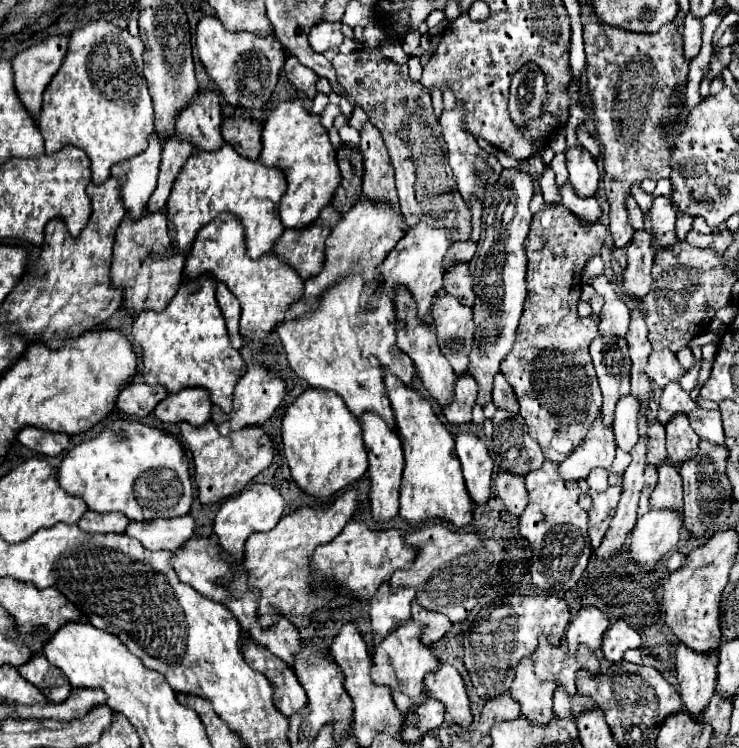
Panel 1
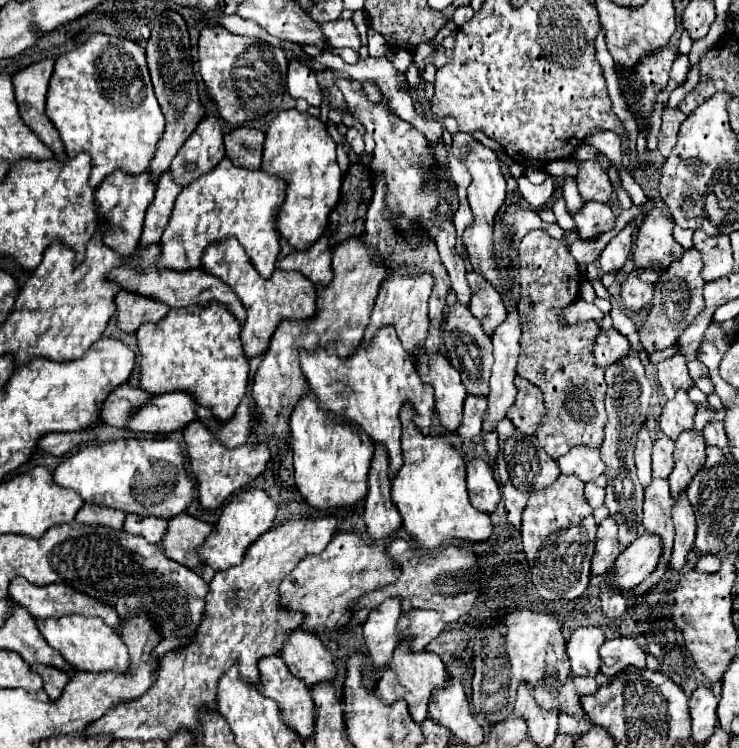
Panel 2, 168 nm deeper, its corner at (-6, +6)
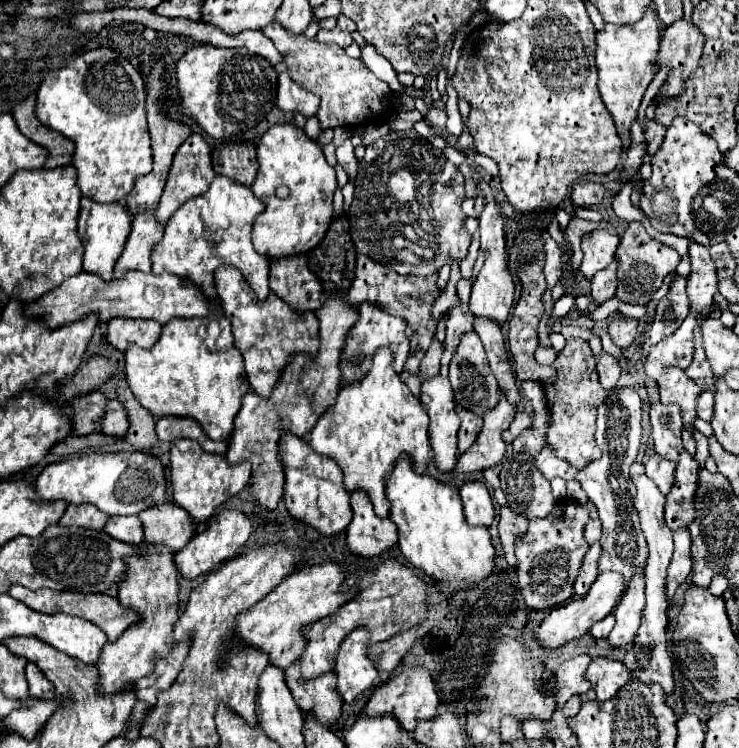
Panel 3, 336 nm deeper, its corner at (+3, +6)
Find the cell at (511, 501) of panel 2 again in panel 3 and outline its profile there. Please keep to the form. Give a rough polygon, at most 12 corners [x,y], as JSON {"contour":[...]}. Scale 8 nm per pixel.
{"contour":[[501,506],[497,528],[509,566],[517,560],[513,544],[525,534],[527,518]]}

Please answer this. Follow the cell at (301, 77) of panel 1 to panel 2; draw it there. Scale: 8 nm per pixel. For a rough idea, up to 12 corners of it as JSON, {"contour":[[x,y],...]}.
{"contour":[[302,62],[288,66],[288,92],[322,106],[316,74]]}

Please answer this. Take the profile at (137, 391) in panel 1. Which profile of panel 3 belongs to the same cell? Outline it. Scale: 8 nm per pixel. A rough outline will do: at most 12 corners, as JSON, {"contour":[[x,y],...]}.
{"contour":[[107,396],[73,400],[73,432],[101,432]]}

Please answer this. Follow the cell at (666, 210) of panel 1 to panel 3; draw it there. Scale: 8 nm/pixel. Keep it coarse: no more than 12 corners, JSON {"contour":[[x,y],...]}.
{"contour":[[639,222],[623,232],[615,256],[615,296],[645,304],[681,260]]}

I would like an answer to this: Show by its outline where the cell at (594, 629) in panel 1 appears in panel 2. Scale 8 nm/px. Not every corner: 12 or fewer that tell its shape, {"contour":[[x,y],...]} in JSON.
{"contour":[[578,628],[566,644],[574,676],[600,672],[600,628]]}

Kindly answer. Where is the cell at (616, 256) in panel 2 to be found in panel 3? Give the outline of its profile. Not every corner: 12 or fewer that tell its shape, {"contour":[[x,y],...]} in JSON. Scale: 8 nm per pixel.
{"contour":[[617,258],[591,278],[591,296],[603,304],[615,296]]}

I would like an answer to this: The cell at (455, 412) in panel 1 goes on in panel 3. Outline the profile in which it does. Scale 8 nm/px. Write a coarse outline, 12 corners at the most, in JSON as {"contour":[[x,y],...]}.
{"contour":[[455,406],[461,418],[459,452],[463,454],[481,430],[481,416]]}

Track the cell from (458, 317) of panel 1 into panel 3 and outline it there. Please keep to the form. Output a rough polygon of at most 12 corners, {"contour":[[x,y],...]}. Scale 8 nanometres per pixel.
{"contour":[[475,332],[449,364],[457,404],[479,416],[499,386]]}

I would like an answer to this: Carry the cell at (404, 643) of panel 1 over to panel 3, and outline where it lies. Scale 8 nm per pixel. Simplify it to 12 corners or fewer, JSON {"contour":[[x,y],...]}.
{"contour":[[423,666],[381,684],[367,716],[389,714],[413,732],[437,714],[437,692]]}

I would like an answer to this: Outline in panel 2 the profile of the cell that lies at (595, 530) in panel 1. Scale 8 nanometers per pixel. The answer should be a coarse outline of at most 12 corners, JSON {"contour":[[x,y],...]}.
{"contour":[[606,518],[596,532],[592,576],[606,574],[622,552],[618,526]]}

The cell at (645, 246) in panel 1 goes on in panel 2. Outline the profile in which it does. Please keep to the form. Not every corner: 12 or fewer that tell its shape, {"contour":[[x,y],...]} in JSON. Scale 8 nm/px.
{"contour":[[632,272],[622,286],[622,306],[650,308],[654,286]]}

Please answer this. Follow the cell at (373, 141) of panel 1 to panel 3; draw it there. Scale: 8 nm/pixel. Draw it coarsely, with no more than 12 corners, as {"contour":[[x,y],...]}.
{"contour":[[359,254],[349,302],[407,320],[401,380],[415,396],[441,296],[439,272],[401,276]]}

